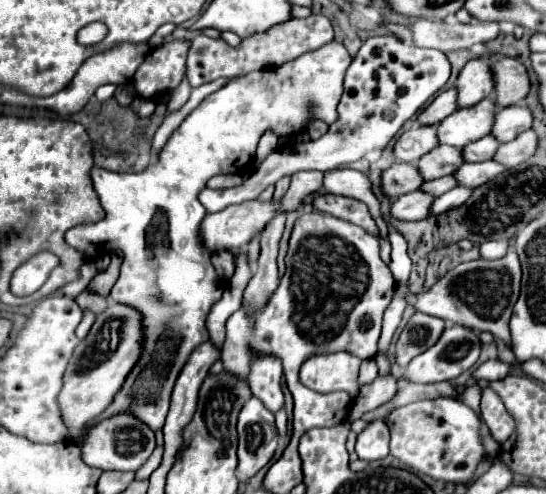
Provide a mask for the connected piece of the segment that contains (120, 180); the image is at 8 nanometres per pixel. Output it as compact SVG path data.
M331 41L281 67L231 79L183 119L161 149L157 163L149 165L143 173L121 175L107 169L91 171L93 189L105 209L105 219L95 225L69 229L65 241L85 259L113 253L119 247L117 251L125 257L109 299L139 309L147 329L147 343L139 365L129 373L113 405L99 419L131 409L131 413L151 425L153 431L161 429L169 411L173 383L191 351L209 339L205 317L225 289L225 285L217 281L209 261L211 251L199 243L199 225L207 213L197 199L199 193L213 175L241 173L241 169L247 169L267 129L275 131L277 137L289 137L301 131L297 127L305 131L315 119L327 125L335 121L335 109L343 93L343 75L349 65L351 57L347 49Z

